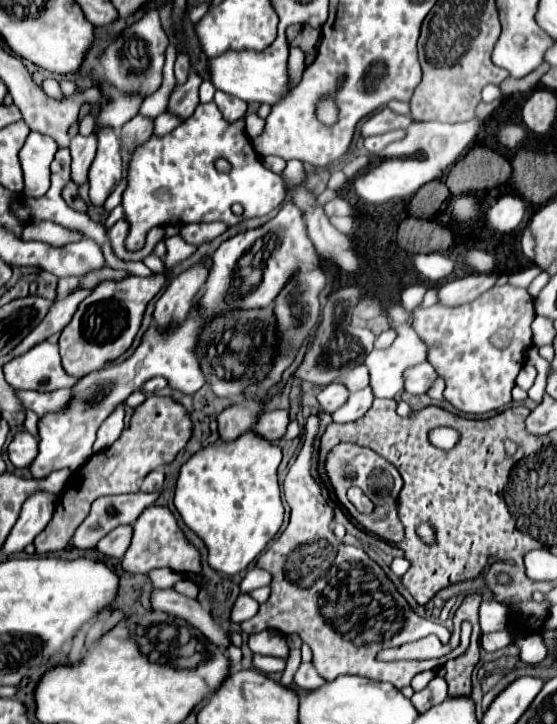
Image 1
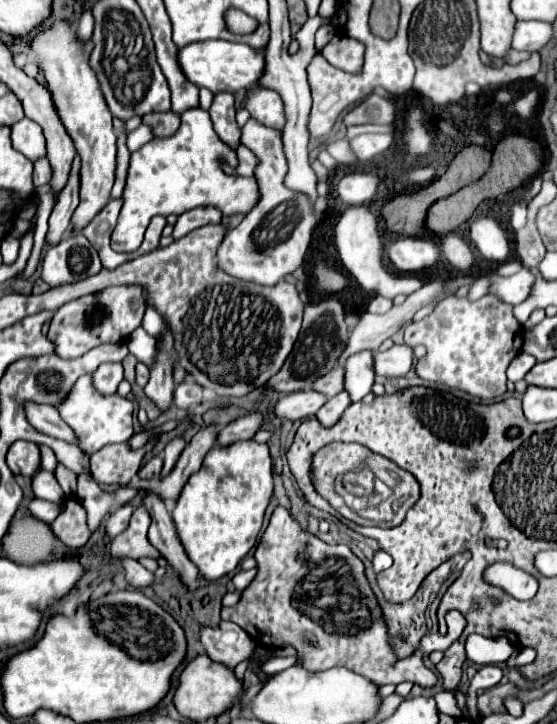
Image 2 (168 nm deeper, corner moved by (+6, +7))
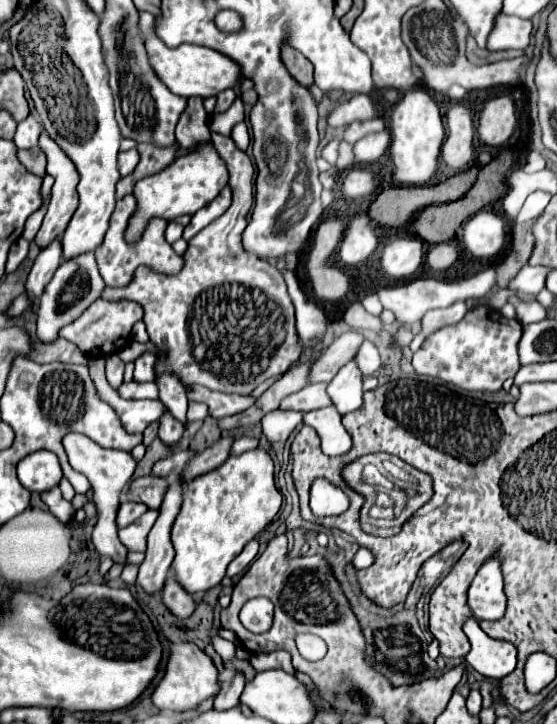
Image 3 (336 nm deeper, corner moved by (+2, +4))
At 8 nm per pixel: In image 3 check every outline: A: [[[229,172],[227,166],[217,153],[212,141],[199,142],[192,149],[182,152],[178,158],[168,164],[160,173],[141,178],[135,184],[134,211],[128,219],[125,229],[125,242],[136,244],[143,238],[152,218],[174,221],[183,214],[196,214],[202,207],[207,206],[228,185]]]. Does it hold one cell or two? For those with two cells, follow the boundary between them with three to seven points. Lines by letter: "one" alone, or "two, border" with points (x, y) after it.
A: one

